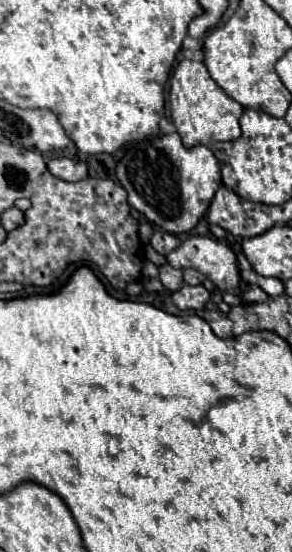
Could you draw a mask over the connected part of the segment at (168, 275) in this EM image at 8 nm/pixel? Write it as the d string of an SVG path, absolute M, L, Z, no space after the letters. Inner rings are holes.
M169 264L159 268L159 280L165 286L165 290L171 292L171 294L183 288L183 272L173 268L173 266L169 266Z

